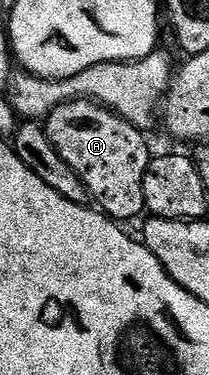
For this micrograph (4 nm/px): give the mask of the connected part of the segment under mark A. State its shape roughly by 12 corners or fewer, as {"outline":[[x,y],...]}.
{"outline":[[100,103],[45,130],[108,219],[144,214],[144,132]]}

